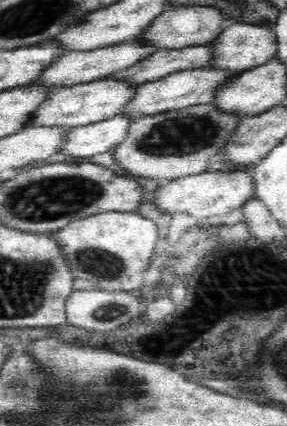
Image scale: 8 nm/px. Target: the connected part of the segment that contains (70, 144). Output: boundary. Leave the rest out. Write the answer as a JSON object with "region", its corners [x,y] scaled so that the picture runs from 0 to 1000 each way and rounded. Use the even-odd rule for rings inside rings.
{"region":[[[401,270],[369,284],[244,300],[220,319],[216,359],[251,369],[321,369],[394,352],[443,315],[467,277]]]}

